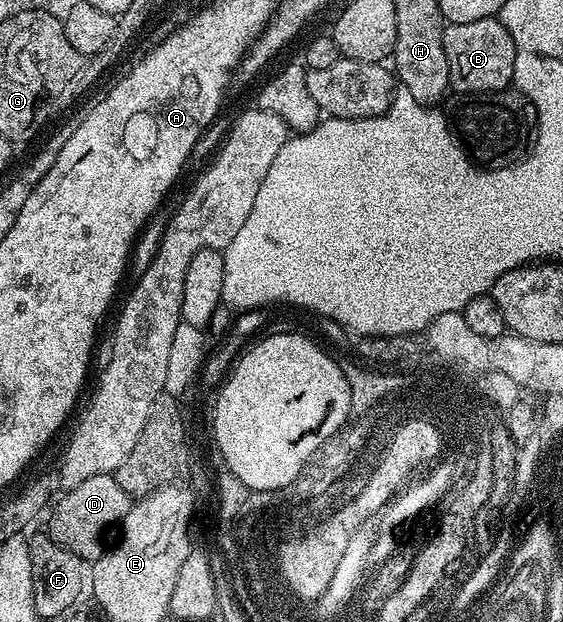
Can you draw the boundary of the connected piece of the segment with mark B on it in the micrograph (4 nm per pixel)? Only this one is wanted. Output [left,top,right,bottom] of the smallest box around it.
[443,16,515,93]

